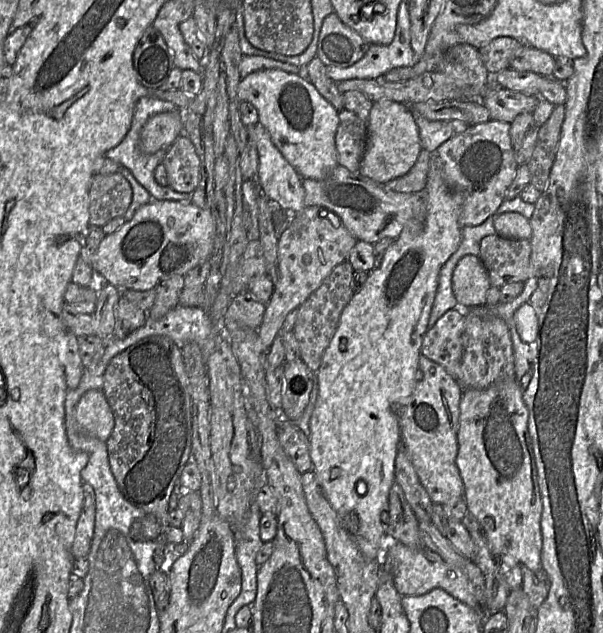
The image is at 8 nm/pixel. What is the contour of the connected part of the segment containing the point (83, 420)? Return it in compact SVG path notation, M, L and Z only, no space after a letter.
M88 390L81 396L76 422L83 434L107 442L114 428L114 415L102 390Z

